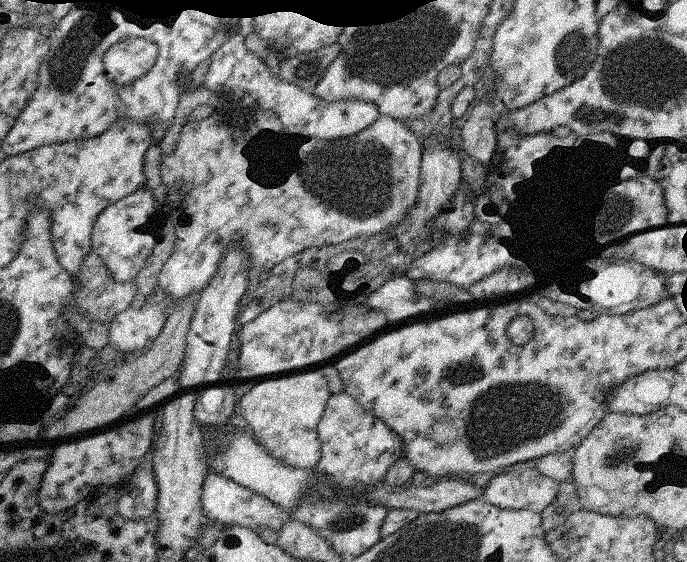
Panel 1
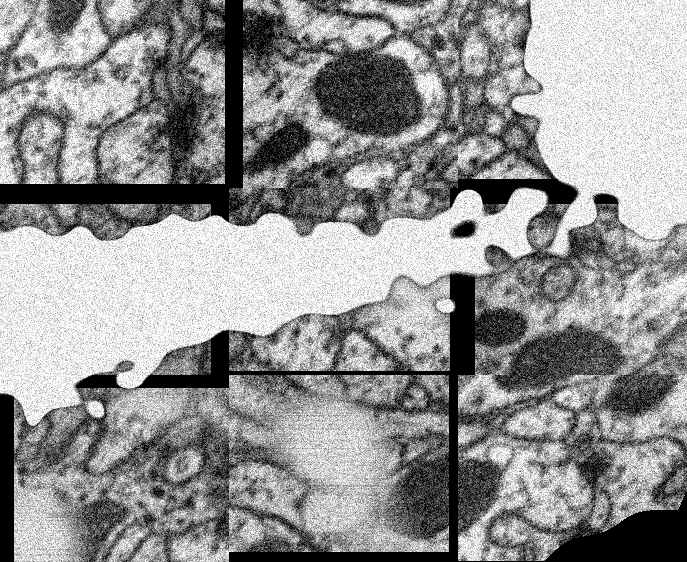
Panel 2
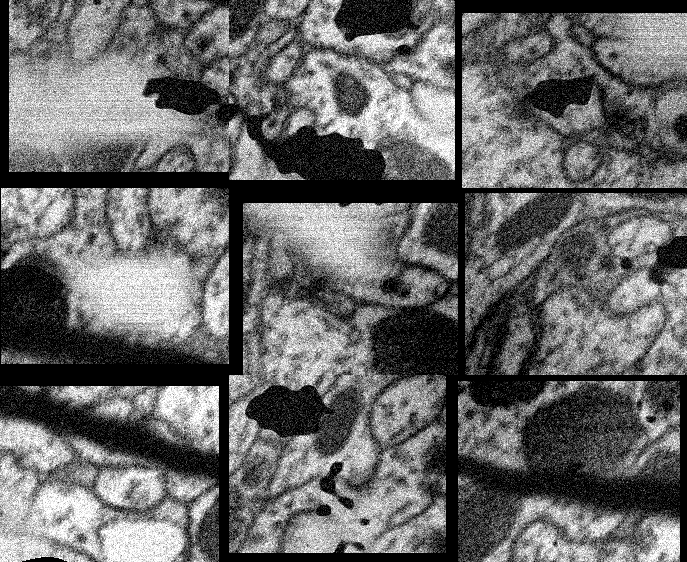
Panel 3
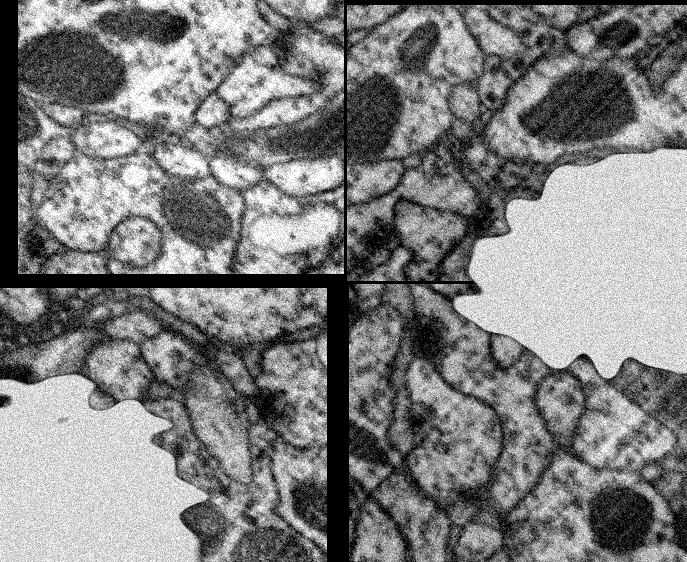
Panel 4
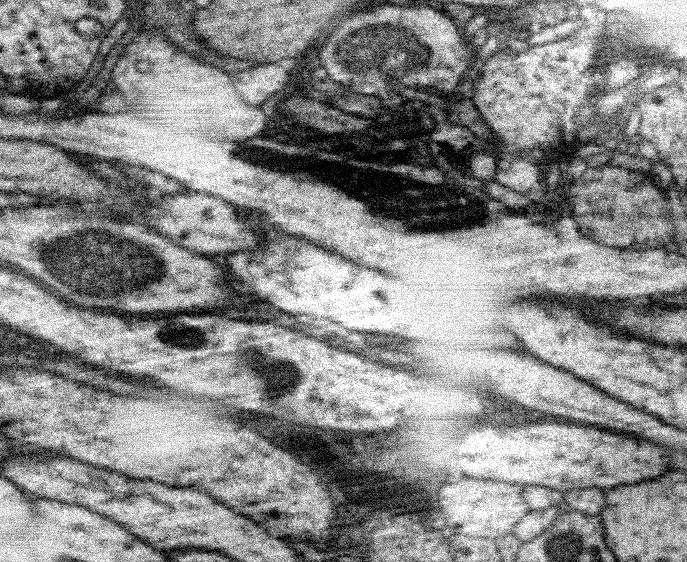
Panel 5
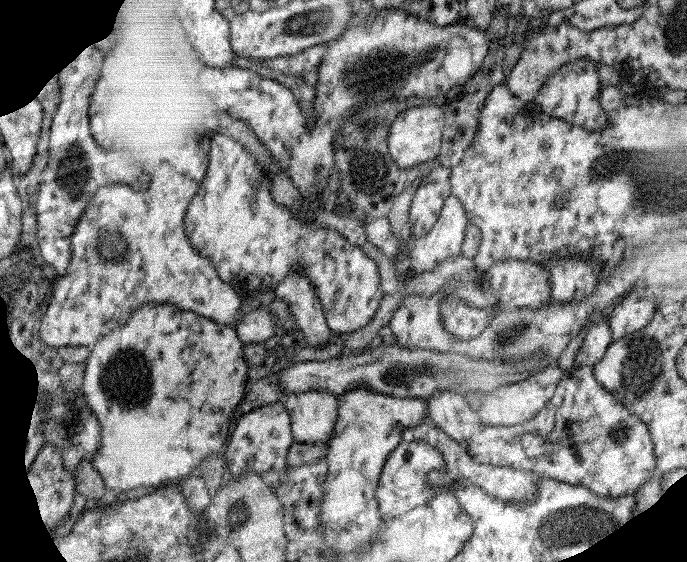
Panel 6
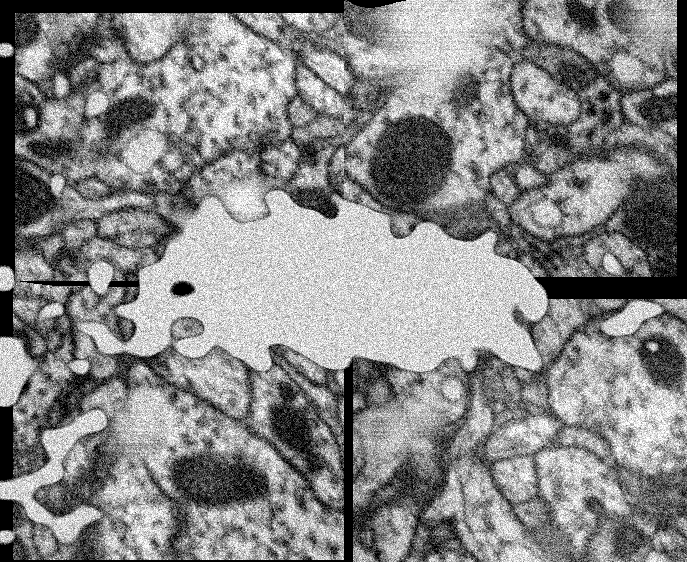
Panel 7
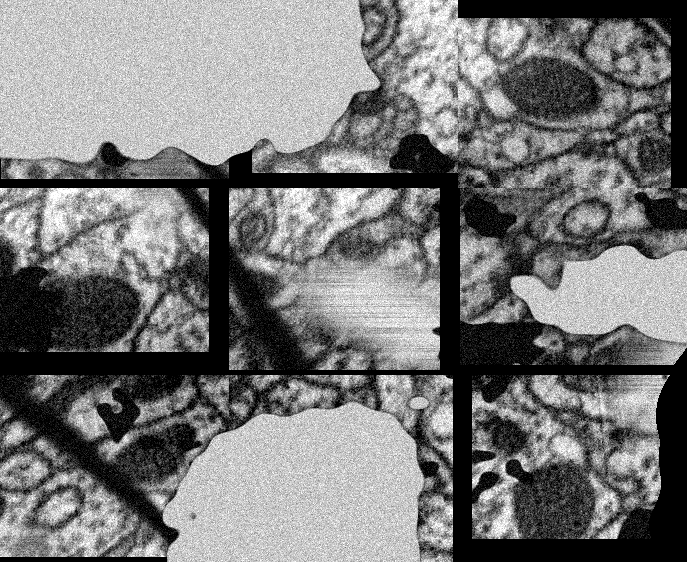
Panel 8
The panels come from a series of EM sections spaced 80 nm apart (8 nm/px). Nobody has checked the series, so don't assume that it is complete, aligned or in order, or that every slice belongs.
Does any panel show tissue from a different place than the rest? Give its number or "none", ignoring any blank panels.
5

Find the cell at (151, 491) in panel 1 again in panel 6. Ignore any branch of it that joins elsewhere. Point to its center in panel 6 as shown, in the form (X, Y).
(403, 487)

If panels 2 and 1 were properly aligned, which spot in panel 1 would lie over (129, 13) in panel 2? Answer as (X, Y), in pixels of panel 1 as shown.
(126, 87)

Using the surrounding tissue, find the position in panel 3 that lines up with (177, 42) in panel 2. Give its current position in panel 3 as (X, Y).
(249, 291)

